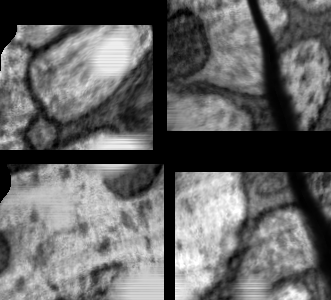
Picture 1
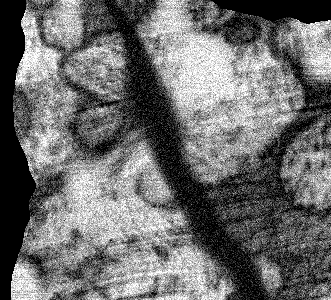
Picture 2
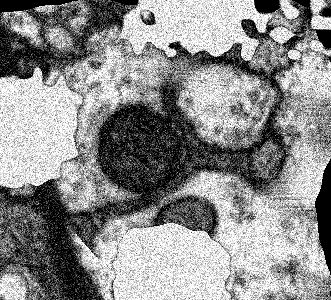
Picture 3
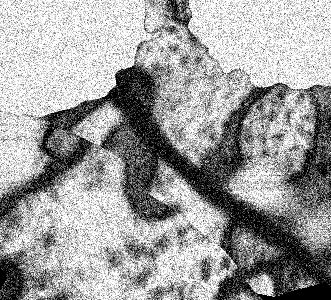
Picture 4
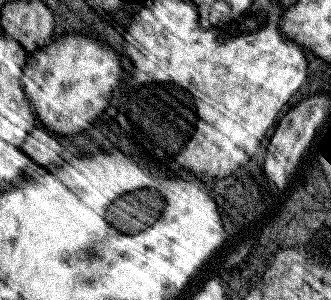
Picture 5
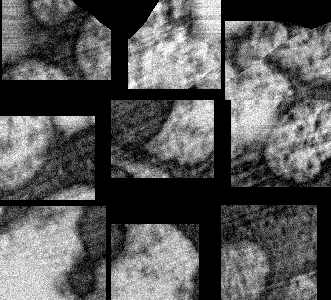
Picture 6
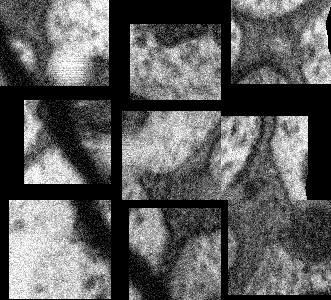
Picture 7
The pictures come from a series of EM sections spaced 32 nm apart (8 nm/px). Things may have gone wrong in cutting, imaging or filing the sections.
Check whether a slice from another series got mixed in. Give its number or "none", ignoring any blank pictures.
none

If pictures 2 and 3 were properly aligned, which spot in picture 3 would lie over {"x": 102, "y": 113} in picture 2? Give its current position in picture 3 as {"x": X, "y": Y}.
{"x": 266, "y": 149}

